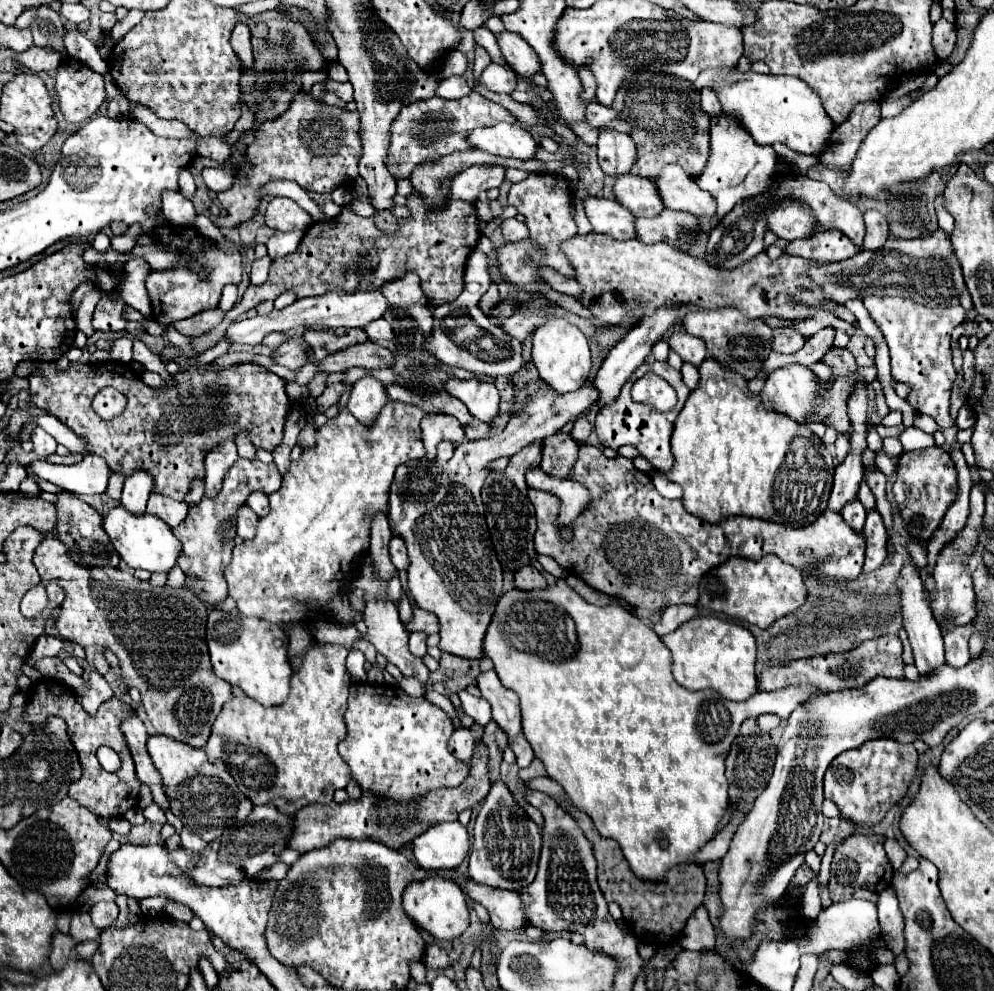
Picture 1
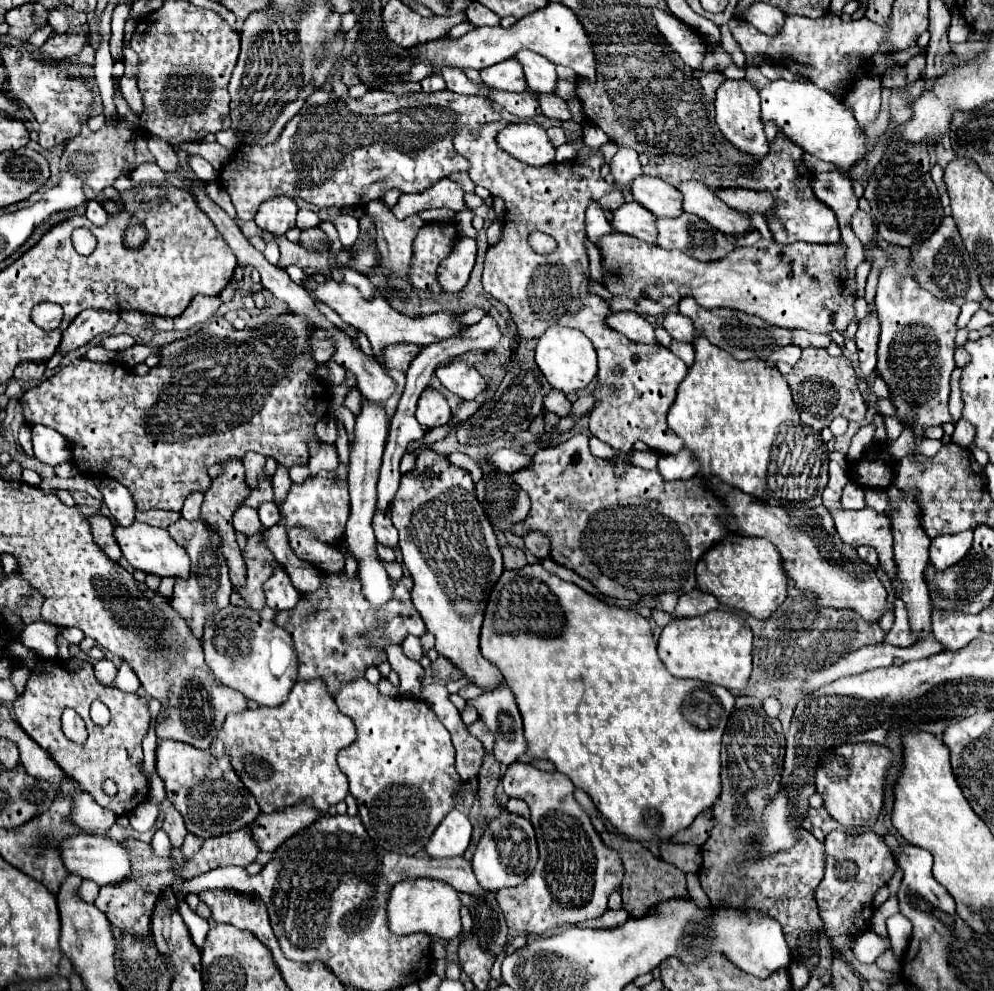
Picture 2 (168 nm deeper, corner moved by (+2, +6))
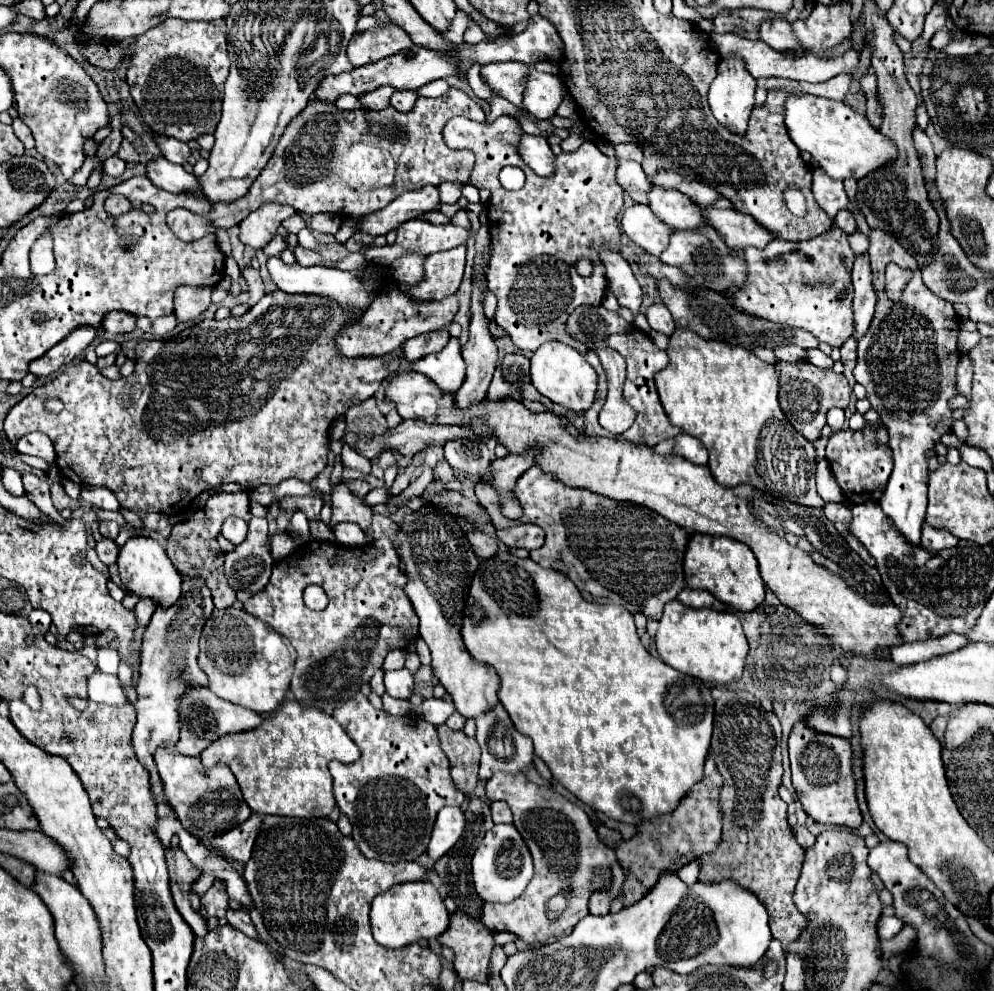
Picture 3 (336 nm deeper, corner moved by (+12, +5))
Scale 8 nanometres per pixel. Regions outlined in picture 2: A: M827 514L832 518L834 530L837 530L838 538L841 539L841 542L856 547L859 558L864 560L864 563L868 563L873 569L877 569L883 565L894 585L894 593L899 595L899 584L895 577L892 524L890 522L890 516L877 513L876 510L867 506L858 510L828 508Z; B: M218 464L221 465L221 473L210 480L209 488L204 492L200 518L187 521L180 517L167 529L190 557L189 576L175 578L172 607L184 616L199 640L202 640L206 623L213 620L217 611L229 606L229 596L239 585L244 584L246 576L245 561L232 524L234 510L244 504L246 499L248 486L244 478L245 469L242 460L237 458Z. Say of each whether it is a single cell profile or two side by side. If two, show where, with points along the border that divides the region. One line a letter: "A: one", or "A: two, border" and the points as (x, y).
A: two, border (857, 548), (864, 544), (870, 545), (876, 551), (881, 564)
B: two, border (199, 518), (212, 526), (220, 534), (221, 551), (228, 566), (228, 575), (233, 590)

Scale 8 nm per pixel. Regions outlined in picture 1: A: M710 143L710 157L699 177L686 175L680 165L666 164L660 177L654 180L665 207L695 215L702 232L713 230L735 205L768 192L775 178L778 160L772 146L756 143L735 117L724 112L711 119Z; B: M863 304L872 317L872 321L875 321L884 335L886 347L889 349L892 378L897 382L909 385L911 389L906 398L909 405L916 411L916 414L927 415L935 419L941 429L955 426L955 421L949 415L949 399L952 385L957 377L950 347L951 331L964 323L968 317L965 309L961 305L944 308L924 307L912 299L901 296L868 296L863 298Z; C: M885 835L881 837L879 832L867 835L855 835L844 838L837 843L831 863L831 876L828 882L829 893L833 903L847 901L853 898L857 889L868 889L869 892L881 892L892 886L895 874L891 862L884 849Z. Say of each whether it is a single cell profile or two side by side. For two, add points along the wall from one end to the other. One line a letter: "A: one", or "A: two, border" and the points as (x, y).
A: two, border (695, 178), (695, 183), (715, 200), (715, 213), (711, 217), (702, 216), (697, 218)
B: one
C: one

